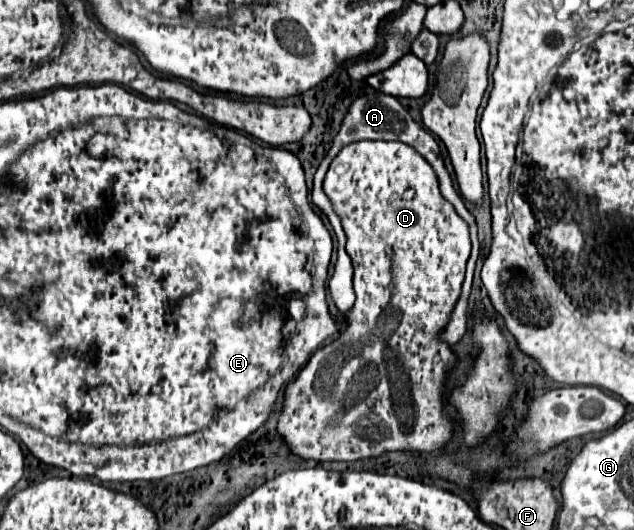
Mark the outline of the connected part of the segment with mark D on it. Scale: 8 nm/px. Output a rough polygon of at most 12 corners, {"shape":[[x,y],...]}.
{"shape":[[352,142],[324,192],[346,332],[290,382],[306,460],[452,436],[438,332],[468,224],[404,142]]}

